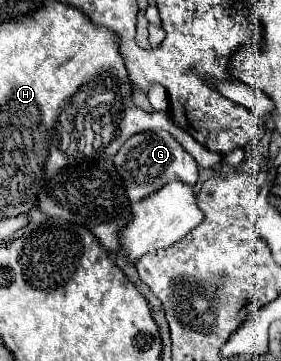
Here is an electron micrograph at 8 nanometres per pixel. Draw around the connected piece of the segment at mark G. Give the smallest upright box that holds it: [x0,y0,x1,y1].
[113,131,197,203]

